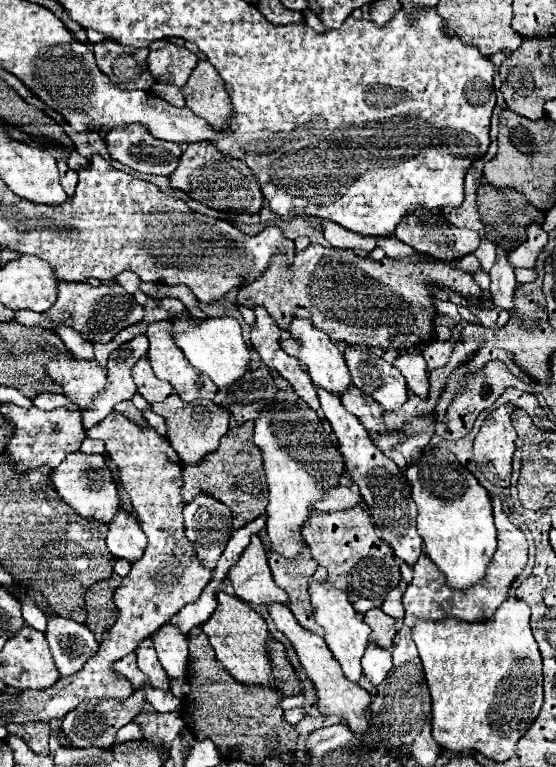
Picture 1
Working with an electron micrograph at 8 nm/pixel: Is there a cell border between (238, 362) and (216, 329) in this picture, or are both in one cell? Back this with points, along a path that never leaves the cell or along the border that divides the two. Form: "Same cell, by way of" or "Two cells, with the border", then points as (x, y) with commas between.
Same cell, by way of (227, 347)

